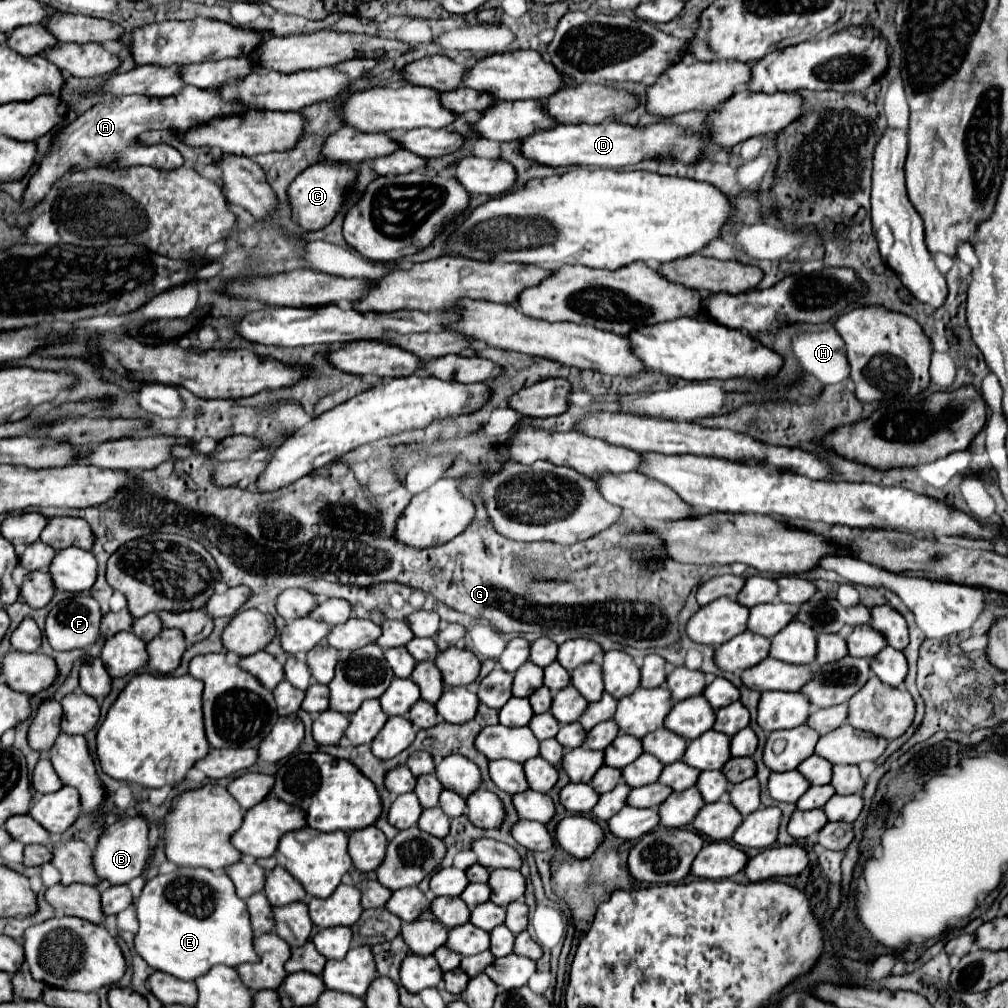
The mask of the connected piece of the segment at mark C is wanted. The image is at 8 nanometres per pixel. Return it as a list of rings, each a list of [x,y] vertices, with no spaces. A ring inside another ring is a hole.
[[[312,163],[308,169],[304,169],[294,183],[288,189],[288,197],[292,201],[294,209],[294,221],[304,229],[304,231],[316,231],[324,229],[326,225],[332,223],[336,213],[340,211],[344,203],[344,195],[348,187],[356,181],[356,171],[350,165],[340,165],[340,163]]]

